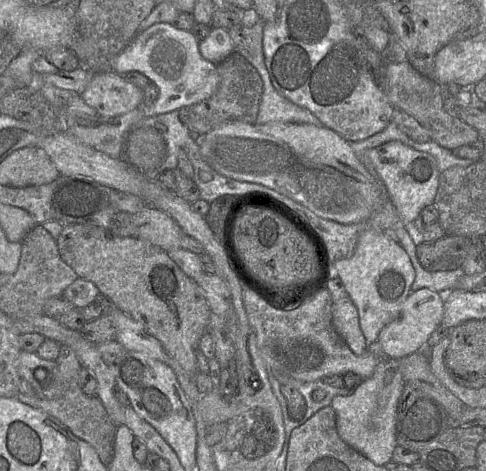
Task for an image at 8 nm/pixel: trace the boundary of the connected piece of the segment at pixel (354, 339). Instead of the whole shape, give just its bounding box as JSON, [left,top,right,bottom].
[332,298,367,354]

